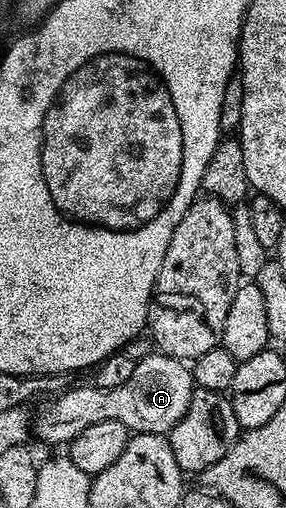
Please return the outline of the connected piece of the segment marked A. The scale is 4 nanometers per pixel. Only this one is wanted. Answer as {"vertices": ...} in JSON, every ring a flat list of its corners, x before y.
{"vertices":[[149,354,139,359,132,370,132,378,124,382,124,386,111,388,75,388,55,395,50,405,33,421,33,429,46,444,69,445,88,426,96,426,96,422,124,422,131,433,161,432,170,433,184,418,188,406,192,402,192,394,196,385,191,372,183,361,174,360,170,356]]}

